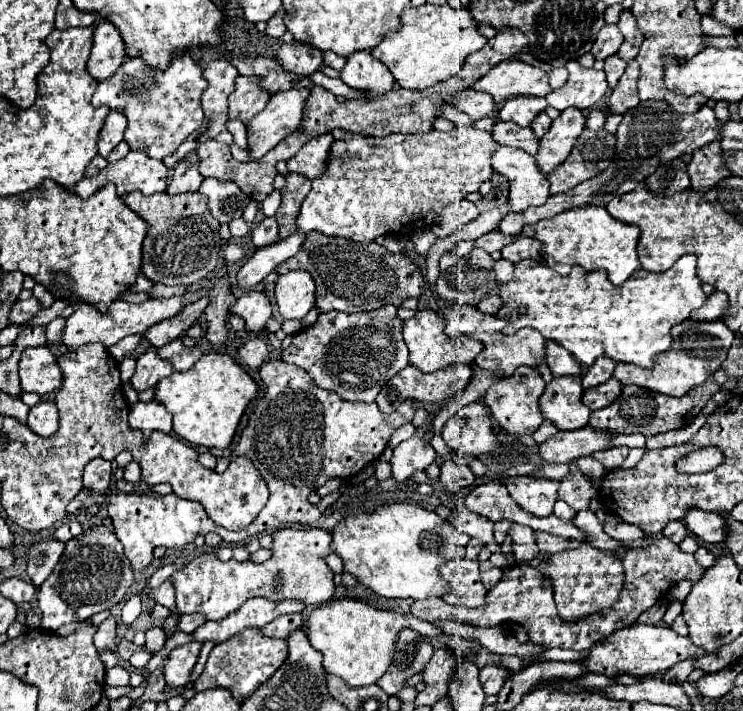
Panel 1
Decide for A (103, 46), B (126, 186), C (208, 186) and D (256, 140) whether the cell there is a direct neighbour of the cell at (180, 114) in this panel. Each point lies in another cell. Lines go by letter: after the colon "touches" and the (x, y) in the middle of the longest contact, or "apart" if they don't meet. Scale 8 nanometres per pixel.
A: touches (114, 72)
B: touches (147, 153)
C: apart
D: apart

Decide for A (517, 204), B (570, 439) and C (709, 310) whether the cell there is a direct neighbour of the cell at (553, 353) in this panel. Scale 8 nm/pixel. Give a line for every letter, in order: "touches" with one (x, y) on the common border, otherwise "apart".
A: apart
B: apart
C: apart

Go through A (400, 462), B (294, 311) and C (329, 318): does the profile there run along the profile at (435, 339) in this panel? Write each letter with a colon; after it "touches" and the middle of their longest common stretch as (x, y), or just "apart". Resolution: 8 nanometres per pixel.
A: apart
B: apart
C: touches (405, 342)

